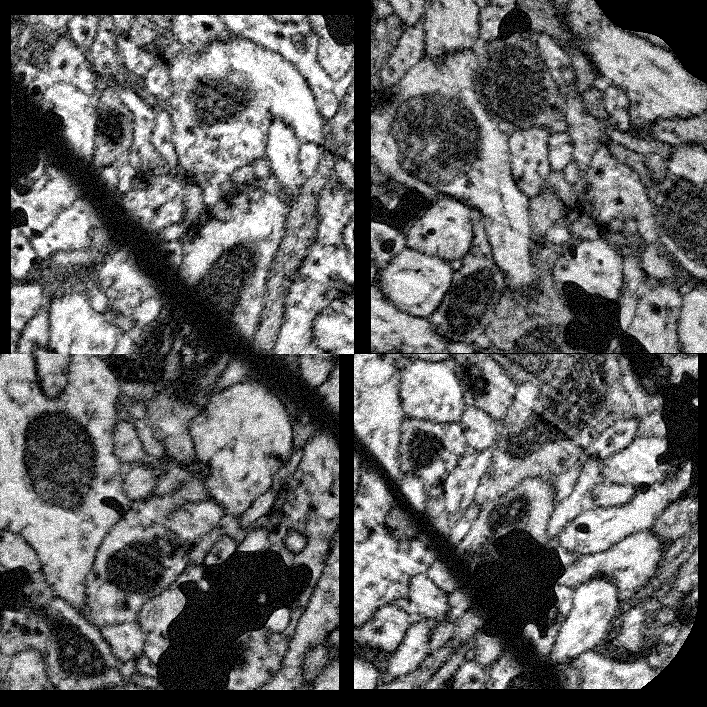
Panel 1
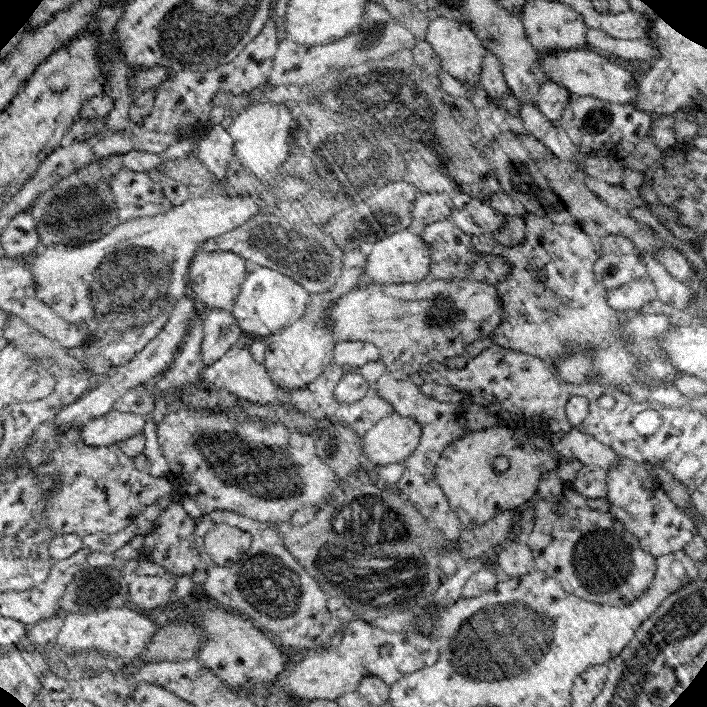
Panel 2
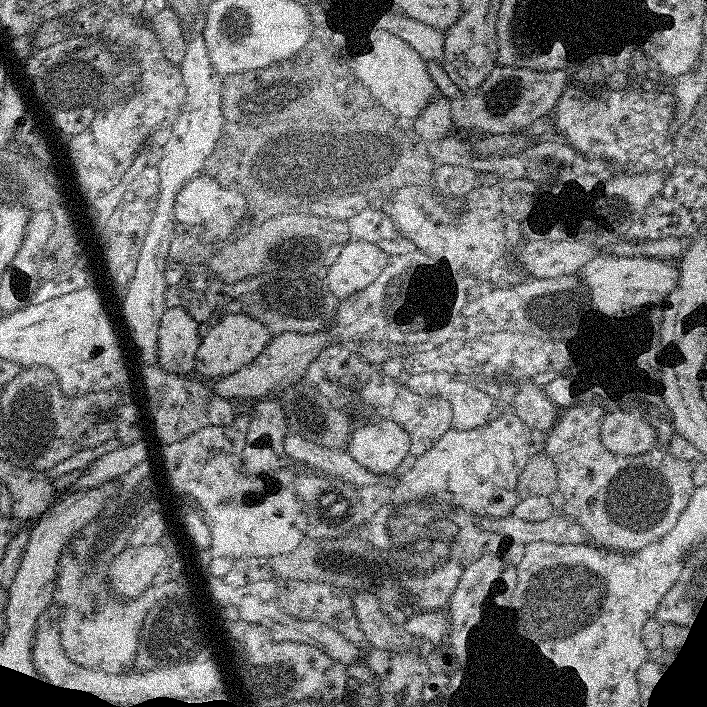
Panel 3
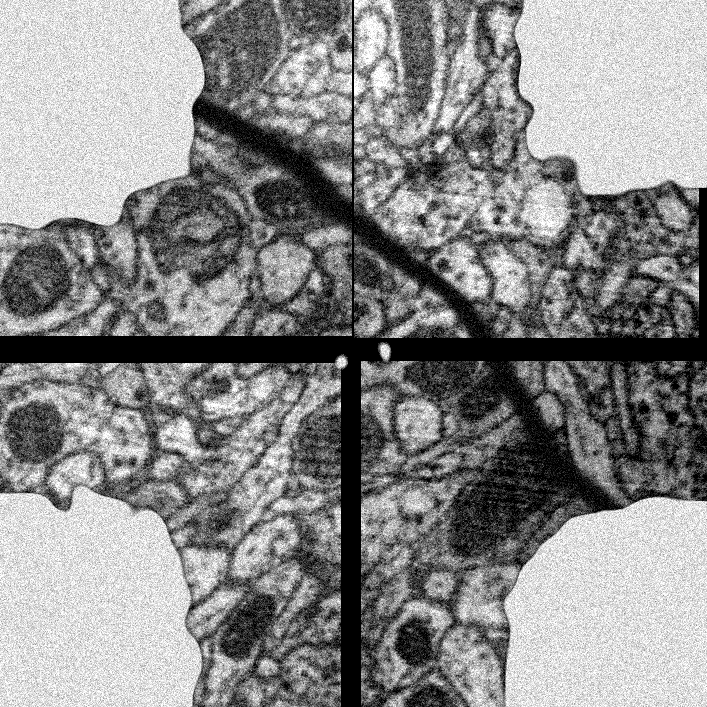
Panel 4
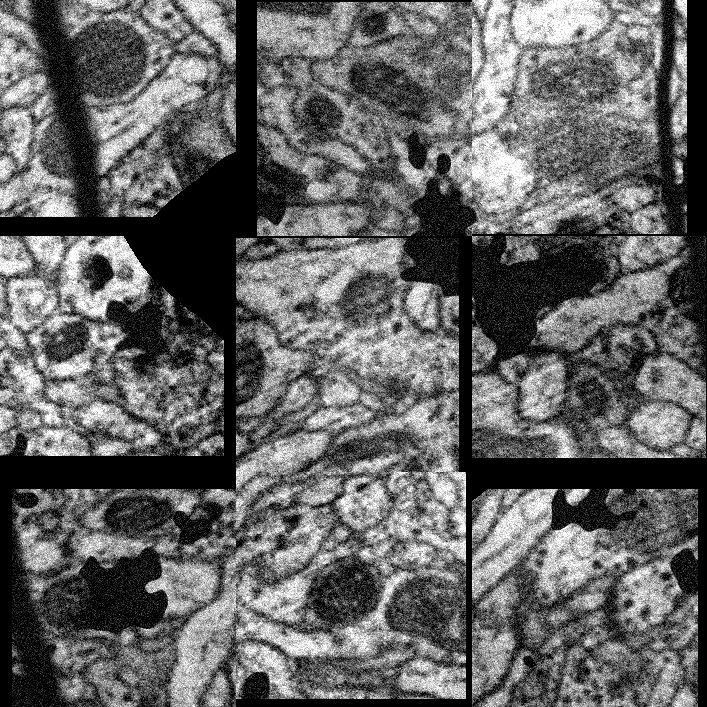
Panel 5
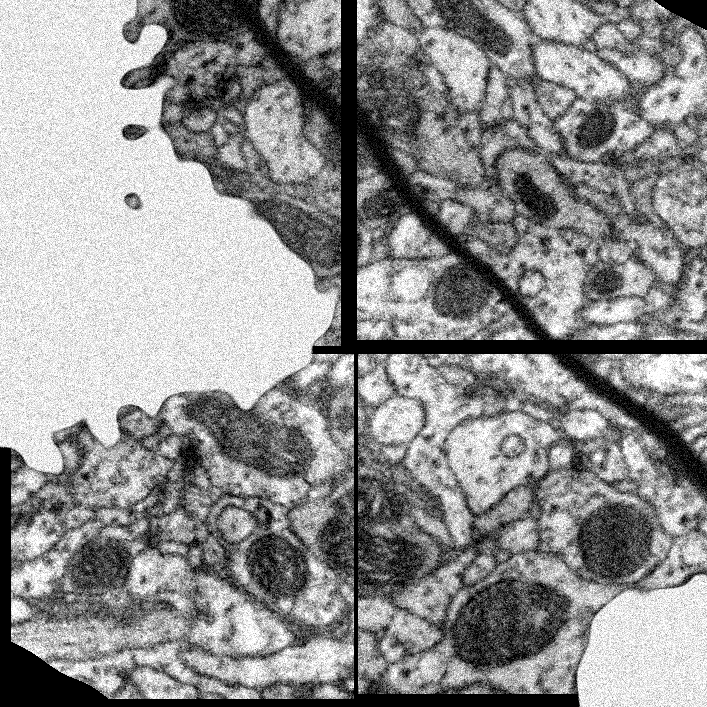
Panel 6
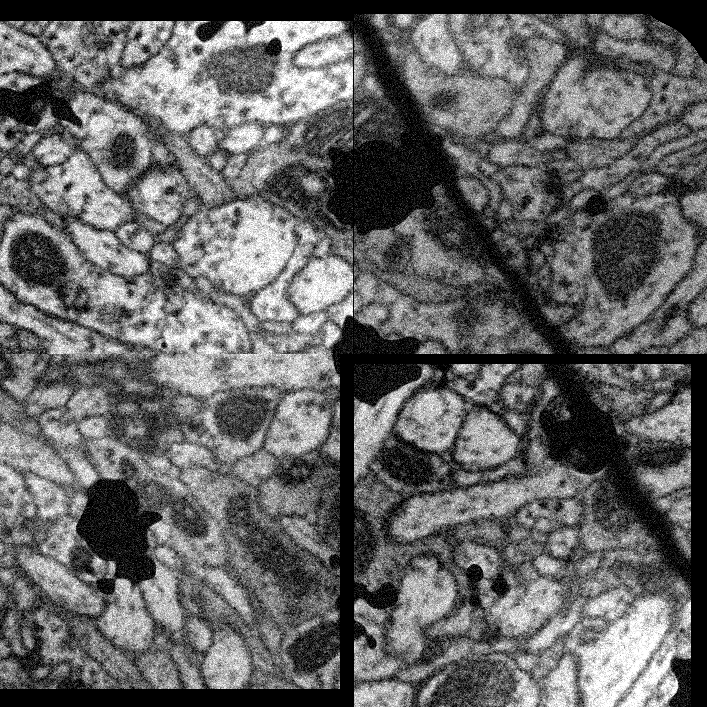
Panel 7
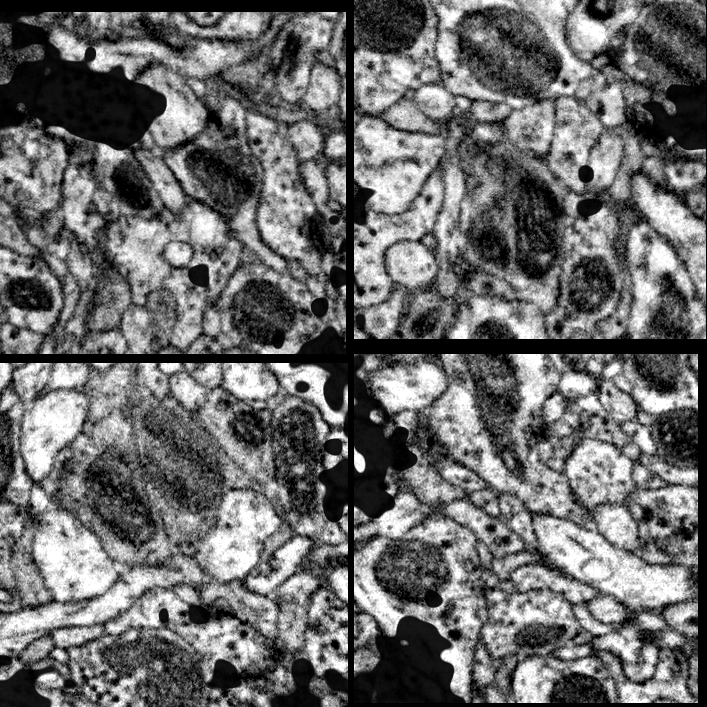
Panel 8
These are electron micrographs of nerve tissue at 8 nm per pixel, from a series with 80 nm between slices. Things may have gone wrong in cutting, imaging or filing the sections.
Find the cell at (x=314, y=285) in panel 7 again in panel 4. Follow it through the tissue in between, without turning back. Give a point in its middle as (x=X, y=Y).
(x=284, y=265)

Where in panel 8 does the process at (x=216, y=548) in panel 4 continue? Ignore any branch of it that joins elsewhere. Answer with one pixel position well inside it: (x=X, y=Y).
(x=175, y=114)

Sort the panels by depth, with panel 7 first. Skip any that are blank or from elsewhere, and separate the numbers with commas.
7, 1, 2, 6, 8, 5, 3, 4

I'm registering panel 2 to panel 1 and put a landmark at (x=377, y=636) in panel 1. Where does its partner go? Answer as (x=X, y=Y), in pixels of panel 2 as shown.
(x=674, y=334)

